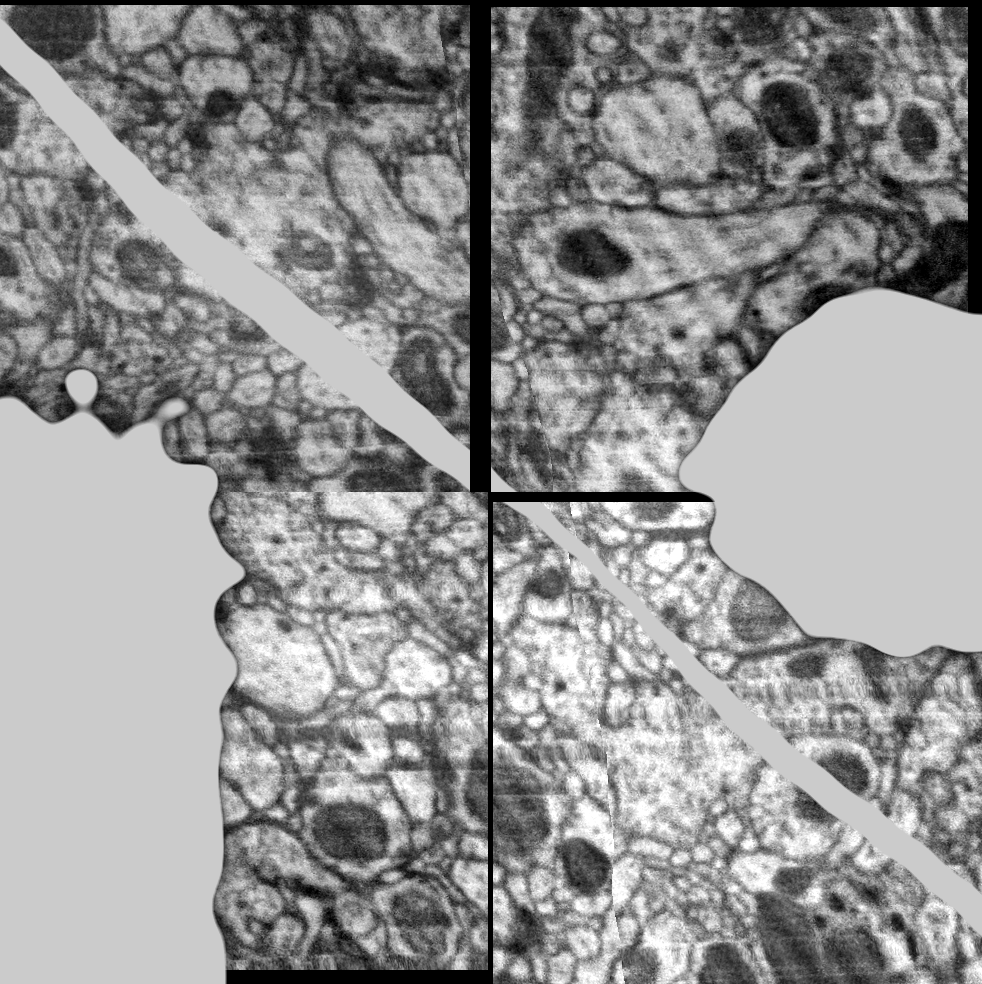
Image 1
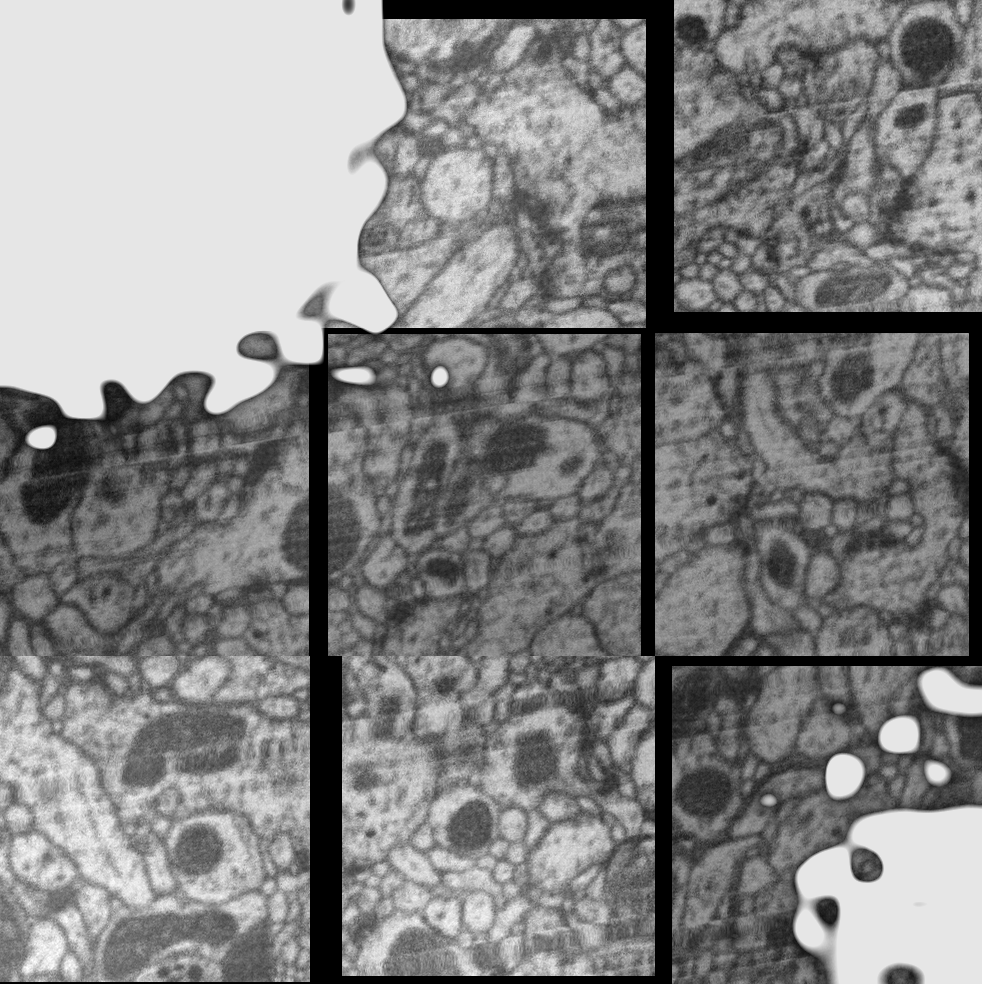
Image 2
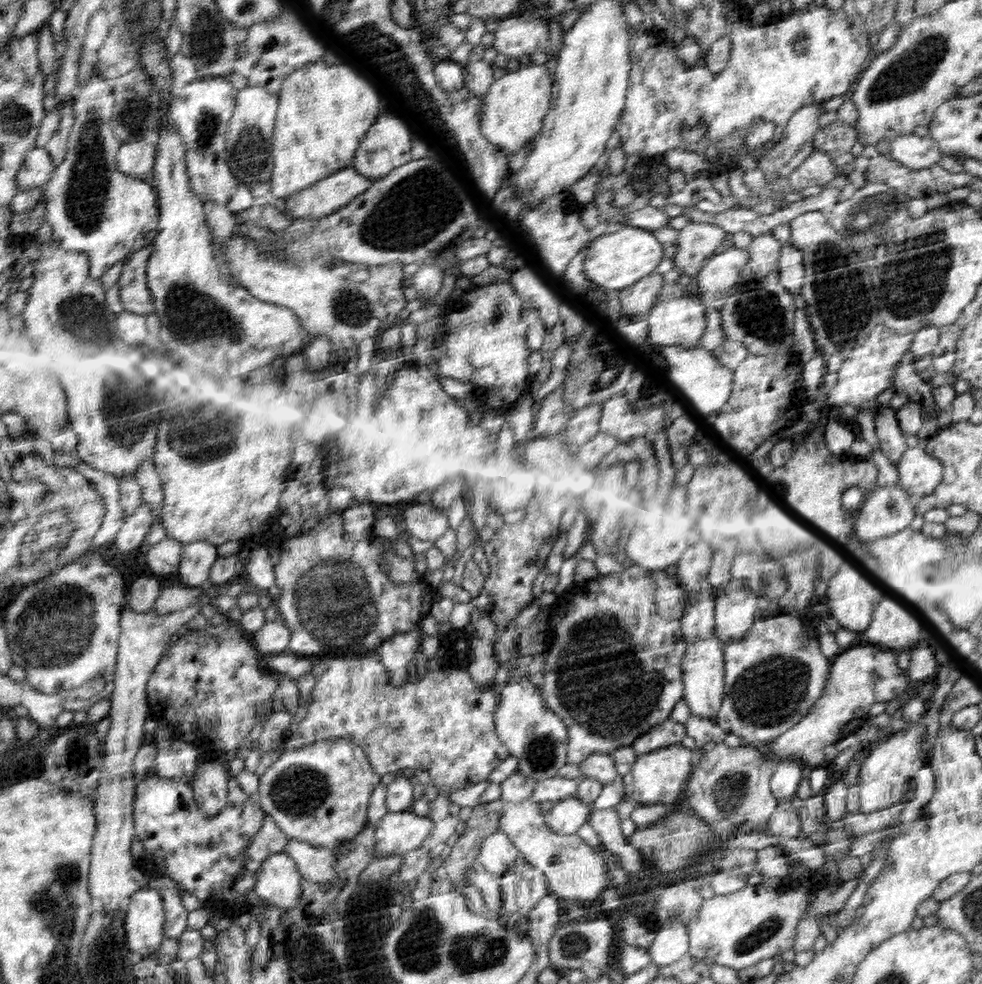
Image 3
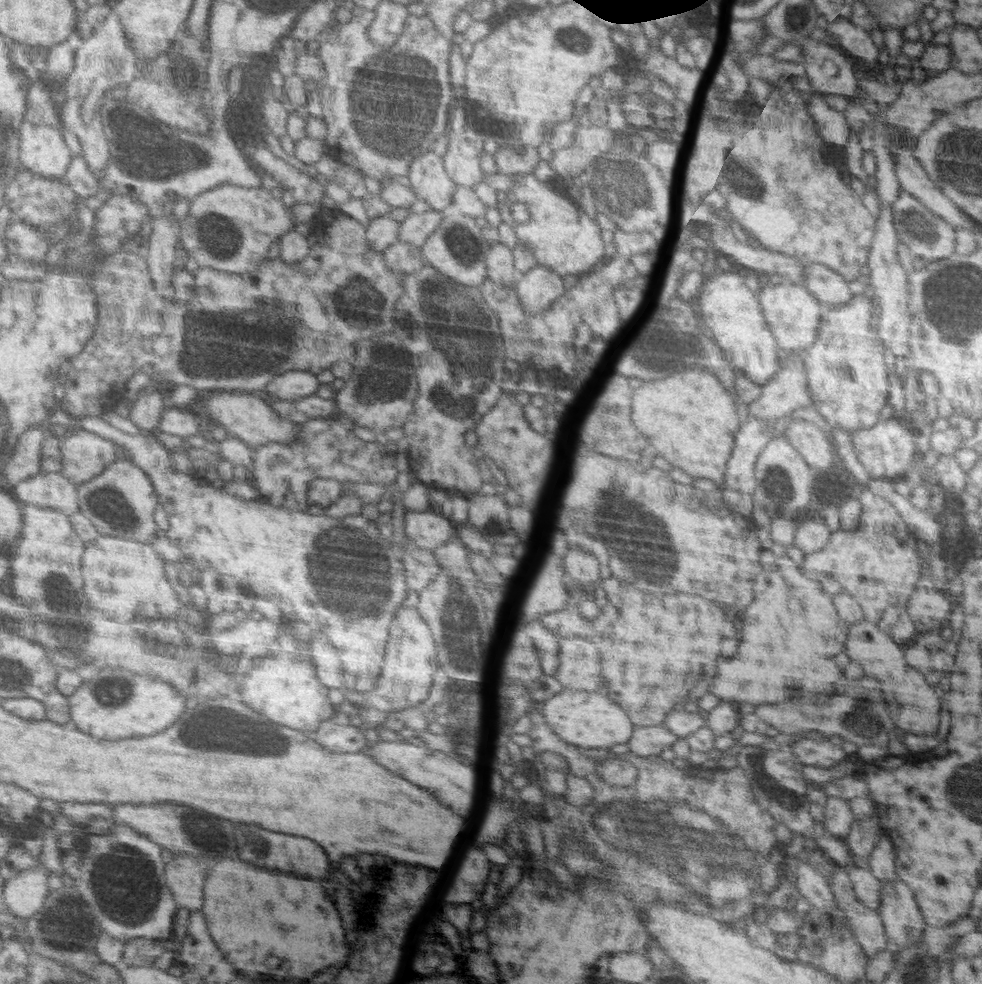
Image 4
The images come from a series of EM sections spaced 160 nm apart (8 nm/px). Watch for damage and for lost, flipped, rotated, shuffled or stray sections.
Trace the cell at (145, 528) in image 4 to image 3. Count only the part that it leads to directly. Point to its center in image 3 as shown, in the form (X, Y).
(194, 566)

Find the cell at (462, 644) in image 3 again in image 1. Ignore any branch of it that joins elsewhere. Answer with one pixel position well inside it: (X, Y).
(670, 762)

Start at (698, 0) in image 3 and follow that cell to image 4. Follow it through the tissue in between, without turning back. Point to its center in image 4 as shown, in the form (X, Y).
(630, 968)

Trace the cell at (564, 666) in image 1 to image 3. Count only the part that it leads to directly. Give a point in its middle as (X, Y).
(518, 555)

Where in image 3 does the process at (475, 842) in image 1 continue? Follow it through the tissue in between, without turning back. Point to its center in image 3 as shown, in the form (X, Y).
(666, 733)

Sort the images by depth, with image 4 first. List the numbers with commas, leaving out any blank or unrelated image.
4, 2, 1, 3

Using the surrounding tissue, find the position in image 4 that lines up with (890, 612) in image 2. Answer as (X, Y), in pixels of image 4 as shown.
(892, 420)

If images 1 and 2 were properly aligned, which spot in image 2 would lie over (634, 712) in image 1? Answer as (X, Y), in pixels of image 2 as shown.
(394, 728)

